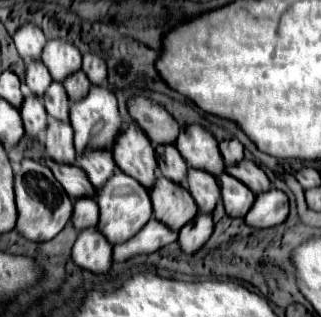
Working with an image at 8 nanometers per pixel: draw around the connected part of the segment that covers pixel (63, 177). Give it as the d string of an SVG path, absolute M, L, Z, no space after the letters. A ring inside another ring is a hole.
M47 161L47 165L51 167L51 171L55 173L57 181L63 185L65 193L71 199L79 199L79 197L95 197L95 187L89 183L89 177L85 177L85 171L81 167L75 165L57 165Z

